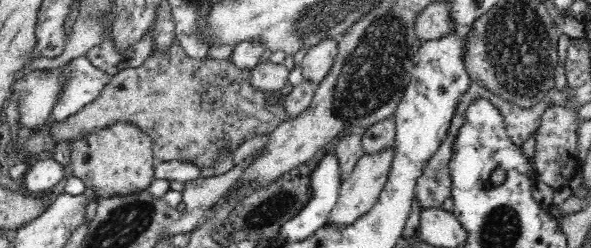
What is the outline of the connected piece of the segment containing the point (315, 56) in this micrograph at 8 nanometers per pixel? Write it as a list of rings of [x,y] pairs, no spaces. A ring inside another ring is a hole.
[[[326,37],[308,48],[301,63],[303,79],[317,83],[322,77],[326,77],[337,56],[337,47],[338,39]]]

